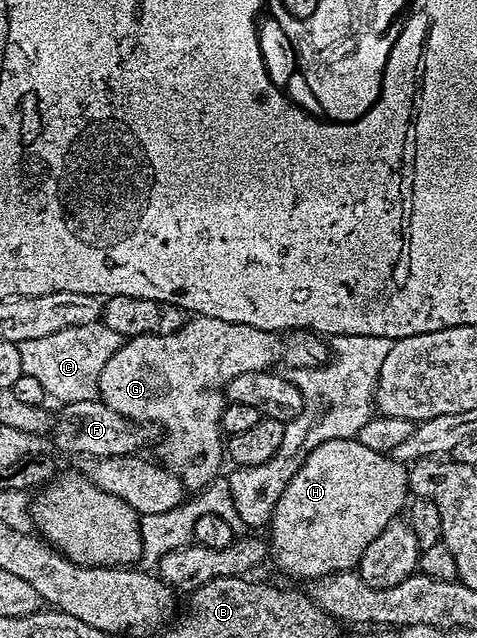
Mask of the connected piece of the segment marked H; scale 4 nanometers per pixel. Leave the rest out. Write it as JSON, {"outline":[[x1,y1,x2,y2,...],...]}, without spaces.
{"outline":[[333,437,319,443,310,449,291,482,287,482,287,488,283,490,267,525,268,531,273,531,272,559,277,559,278,566,287,575,306,582,356,569,367,546,371,546,386,526,406,511,410,496,408,467,392,455,370,450,354,437]]}

